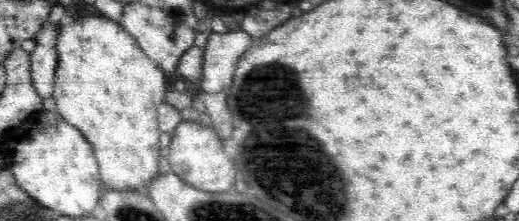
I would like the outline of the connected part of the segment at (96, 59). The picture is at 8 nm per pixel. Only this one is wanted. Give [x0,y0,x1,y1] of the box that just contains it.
[53,16,166,192]

